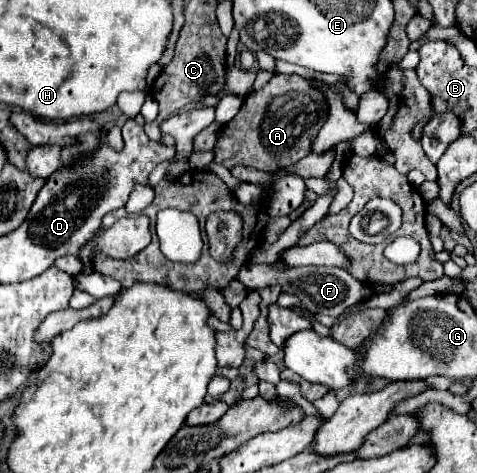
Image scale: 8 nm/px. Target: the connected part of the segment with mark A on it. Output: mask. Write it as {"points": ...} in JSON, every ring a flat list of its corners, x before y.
{"points":[[275,74,267,86,261,90,251,92,245,100,237,116,227,122,219,130,219,140,215,146,215,162,221,162,225,168,233,168,237,164,251,166,257,170,267,170,267,172,277,172,281,168,287,168,301,160,303,156,309,154,309,146,319,132,319,126,327,120,327,102,323,94,319,94,305,78,297,74]]}

